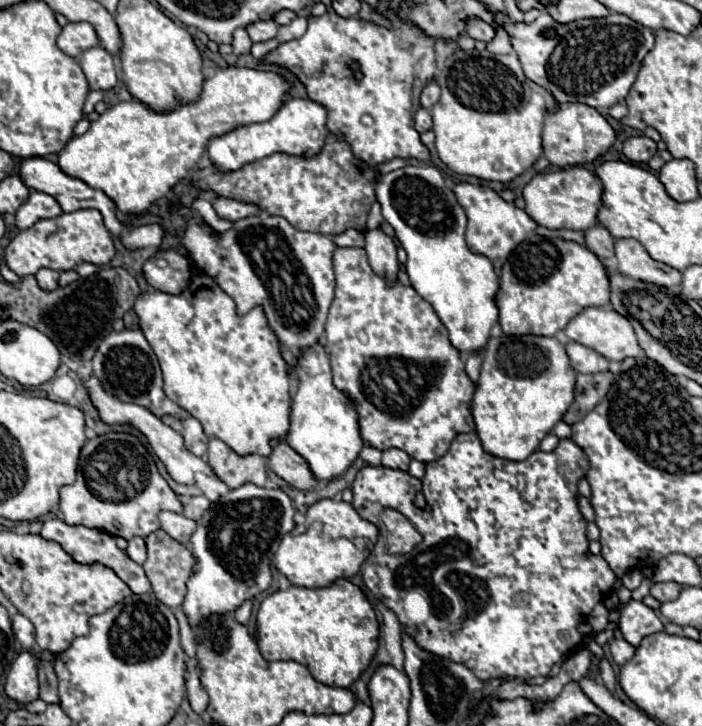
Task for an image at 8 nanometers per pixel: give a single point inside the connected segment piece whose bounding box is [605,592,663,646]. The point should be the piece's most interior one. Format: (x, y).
(636, 620)

